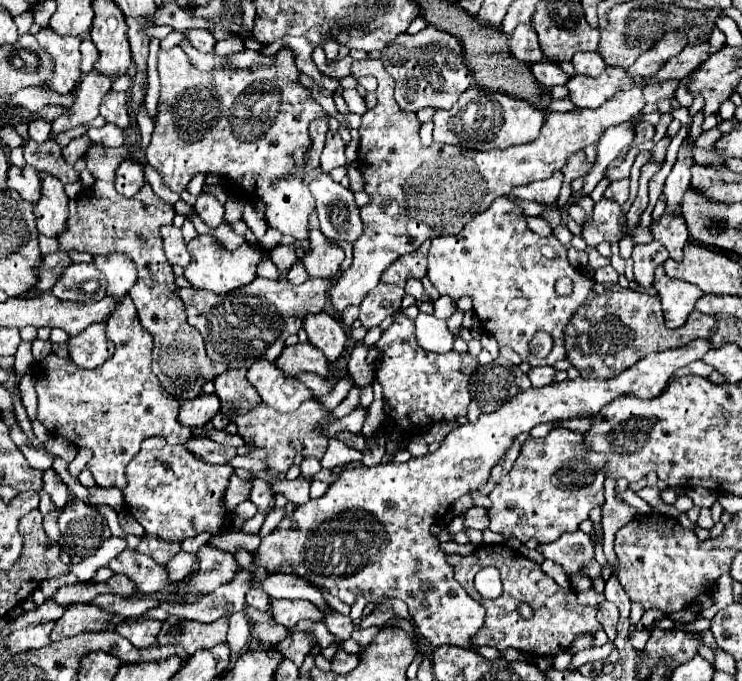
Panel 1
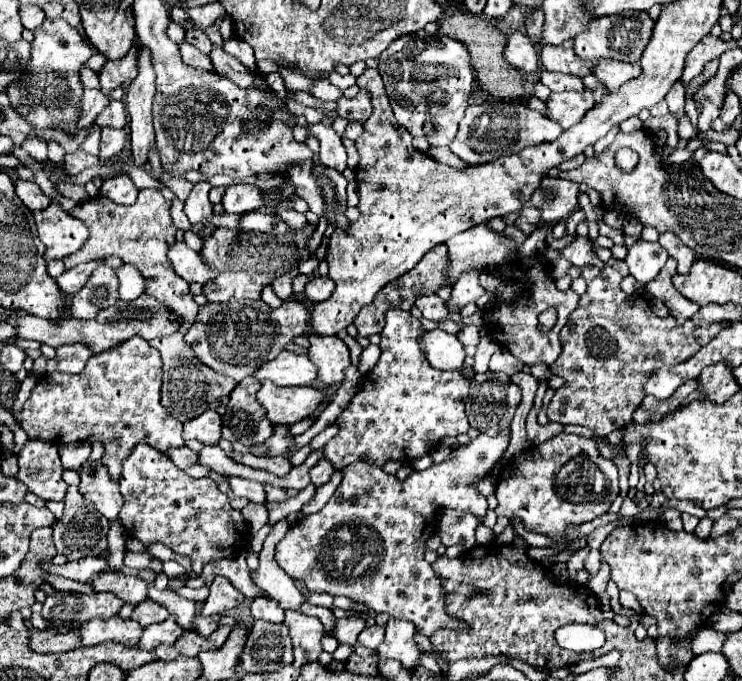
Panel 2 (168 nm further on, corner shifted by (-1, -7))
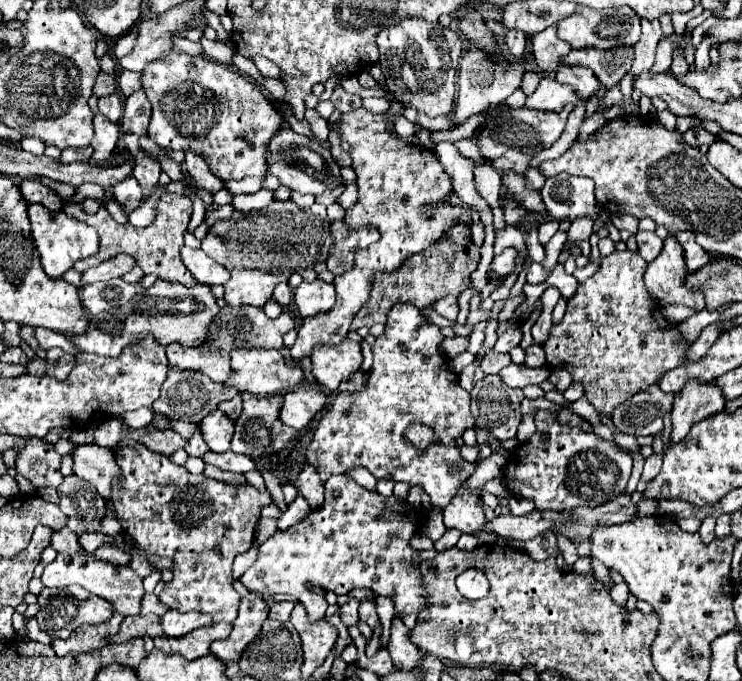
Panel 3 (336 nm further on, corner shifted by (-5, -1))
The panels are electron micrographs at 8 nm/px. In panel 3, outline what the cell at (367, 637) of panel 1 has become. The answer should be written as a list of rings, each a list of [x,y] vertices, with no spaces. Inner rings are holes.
[[[361,601],[361,607],[359,607],[359,617],[363,623],[367,623],[373,631],[381,625],[377,613],[375,613],[375,603],[373,601]]]

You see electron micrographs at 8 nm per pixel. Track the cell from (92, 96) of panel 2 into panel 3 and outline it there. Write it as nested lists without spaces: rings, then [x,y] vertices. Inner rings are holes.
[[[99,73],[97,79],[95,79],[95,87],[93,87],[93,95],[97,97],[105,97],[105,95],[111,95],[117,91],[117,85],[115,85],[115,77],[113,75],[105,75],[105,73]]]

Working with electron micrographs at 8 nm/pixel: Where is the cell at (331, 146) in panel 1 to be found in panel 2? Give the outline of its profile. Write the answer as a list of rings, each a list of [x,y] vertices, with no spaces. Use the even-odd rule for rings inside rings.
[[[315,123],[315,125],[307,125],[307,129],[321,145],[321,149],[319,149],[321,165],[343,171],[347,167],[345,165],[347,153],[345,153],[345,147],[341,143],[341,137],[333,131],[333,127],[323,125],[323,123]]]

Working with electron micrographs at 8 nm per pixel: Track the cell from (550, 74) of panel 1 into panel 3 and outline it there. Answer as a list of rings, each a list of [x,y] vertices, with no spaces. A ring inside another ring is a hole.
[[[563,65],[555,73],[555,81],[571,85],[577,93],[581,93],[583,99],[589,99],[595,93],[595,89],[599,87],[597,77],[587,67],[567,67],[567,65]]]

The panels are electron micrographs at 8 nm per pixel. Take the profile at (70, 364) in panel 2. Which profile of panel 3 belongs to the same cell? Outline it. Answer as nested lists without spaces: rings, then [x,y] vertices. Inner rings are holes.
[[[59,347],[57,349],[49,349],[45,361],[47,361],[47,375],[57,377],[57,379],[65,379],[71,373],[71,369],[75,367],[73,359],[71,361],[61,361]]]

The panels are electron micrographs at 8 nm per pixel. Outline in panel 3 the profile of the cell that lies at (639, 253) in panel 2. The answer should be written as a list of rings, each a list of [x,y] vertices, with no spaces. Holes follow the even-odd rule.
[[[639,231],[637,235],[637,247],[639,247],[639,255],[647,261],[647,263],[651,263],[657,255],[659,255],[659,251],[663,249],[663,239],[659,239],[655,233],[651,233],[651,231]]]

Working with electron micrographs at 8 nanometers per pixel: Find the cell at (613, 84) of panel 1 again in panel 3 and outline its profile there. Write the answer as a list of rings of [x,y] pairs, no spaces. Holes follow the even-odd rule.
[[[545,75],[539,87],[535,89],[535,93],[527,97],[525,107],[541,109],[541,111],[563,111],[563,107],[569,103],[579,105],[579,103],[585,103],[585,99],[579,99],[579,95],[571,91],[571,87],[563,87],[561,83]]]

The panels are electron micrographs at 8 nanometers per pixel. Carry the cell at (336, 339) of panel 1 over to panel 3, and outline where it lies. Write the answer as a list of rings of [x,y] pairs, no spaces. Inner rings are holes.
[[[345,339],[335,347],[315,347],[311,353],[311,373],[321,387],[335,391],[341,381],[349,379],[361,367],[361,361],[359,343]]]

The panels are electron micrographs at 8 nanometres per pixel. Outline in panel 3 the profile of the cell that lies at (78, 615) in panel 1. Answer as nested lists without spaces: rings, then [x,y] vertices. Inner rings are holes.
[[[149,613],[149,615],[133,615],[133,617],[125,617],[121,627],[119,627],[119,635],[111,635],[111,641],[115,643],[125,643],[133,637],[159,637],[163,633],[159,617]]]

